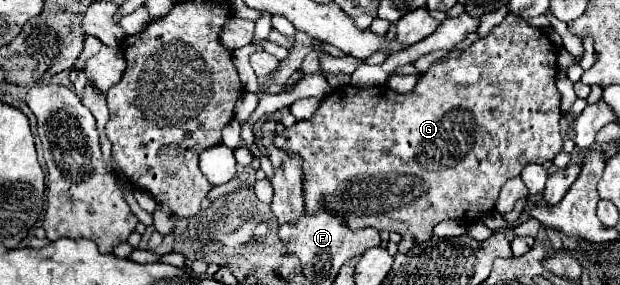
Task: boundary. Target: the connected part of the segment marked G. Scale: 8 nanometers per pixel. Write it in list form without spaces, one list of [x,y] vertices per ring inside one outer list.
[[[504,17],[504,21],[490,31],[480,41],[474,41],[460,57],[450,57],[450,59],[438,59],[430,65],[430,69],[422,75],[424,77],[424,87],[422,87],[422,77],[418,79],[418,85],[414,93],[410,95],[400,95],[392,91],[388,85],[372,87],[372,89],[360,89],[354,85],[344,85],[336,87],[332,93],[328,93],[316,113],[306,119],[306,121],[296,121],[292,127],[286,127],[282,133],[274,137],[274,147],[286,151],[288,155],[298,155],[302,159],[302,189],[304,189],[304,207],[306,213],[316,213],[316,207],[320,203],[326,205],[328,211],[336,213],[340,219],[350,229],[362,229],[362,227],[374,227],[382,231],[394,231],[402,237],[400,241],[400,253],[410,251],[414,245],[424,243],[432,237],[432,229],[446,219],[456,219],[456,221],[466,221],[466,223],[476,223],[478,213],[488,213],[494,209],[498,193],[502,185],[518,177],[524,169],[524,165],[530,163],[546,163],[552,161],[554,155],[562,151],[562,135],[560,135],[560,91],[556,89],[556,47],[550,41],[550,37],[530,25],[520,25],[514,17]]]

